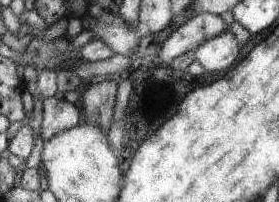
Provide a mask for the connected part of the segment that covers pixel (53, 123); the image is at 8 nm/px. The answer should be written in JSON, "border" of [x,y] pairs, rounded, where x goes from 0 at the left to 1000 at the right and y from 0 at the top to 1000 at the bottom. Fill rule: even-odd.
{"border":[[[197,480],[154,490],[147,673],[158,703],[190,688],[211,653],[280,624],[287,604],[290,554],[269,535],[269,515]]]}

